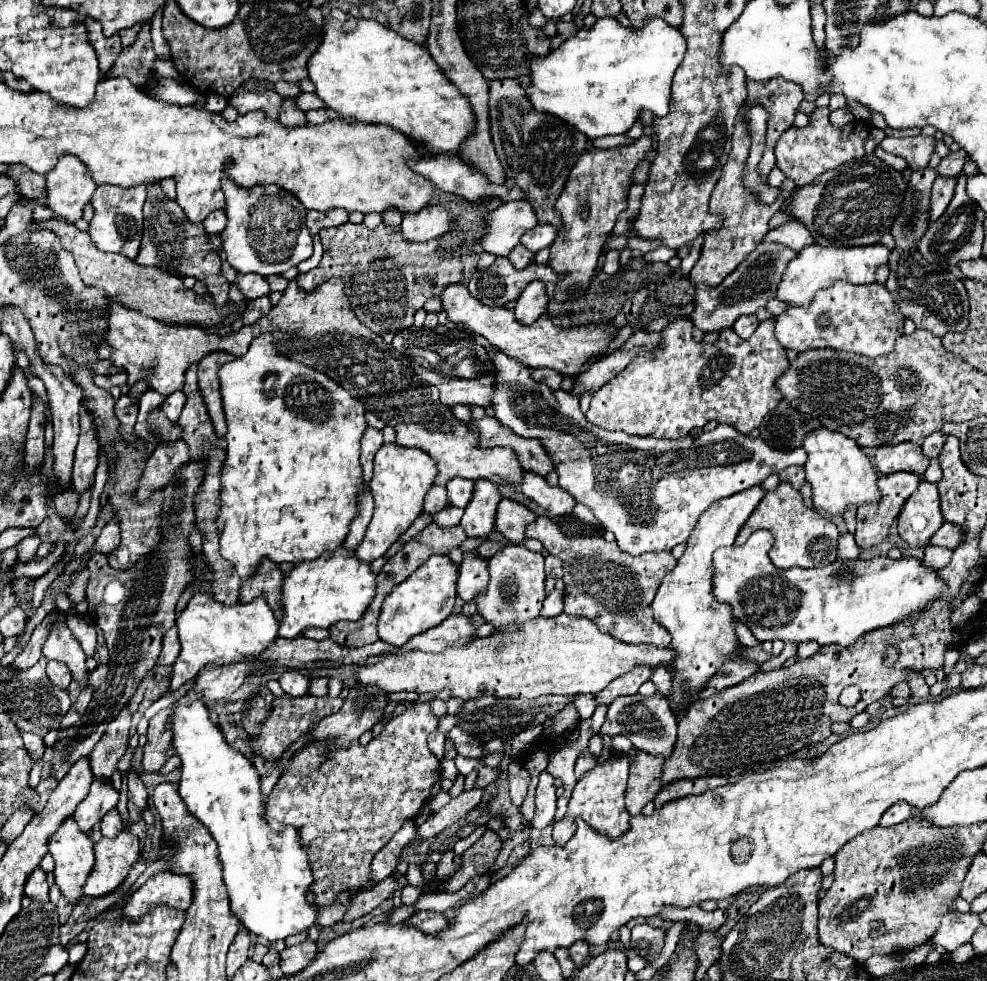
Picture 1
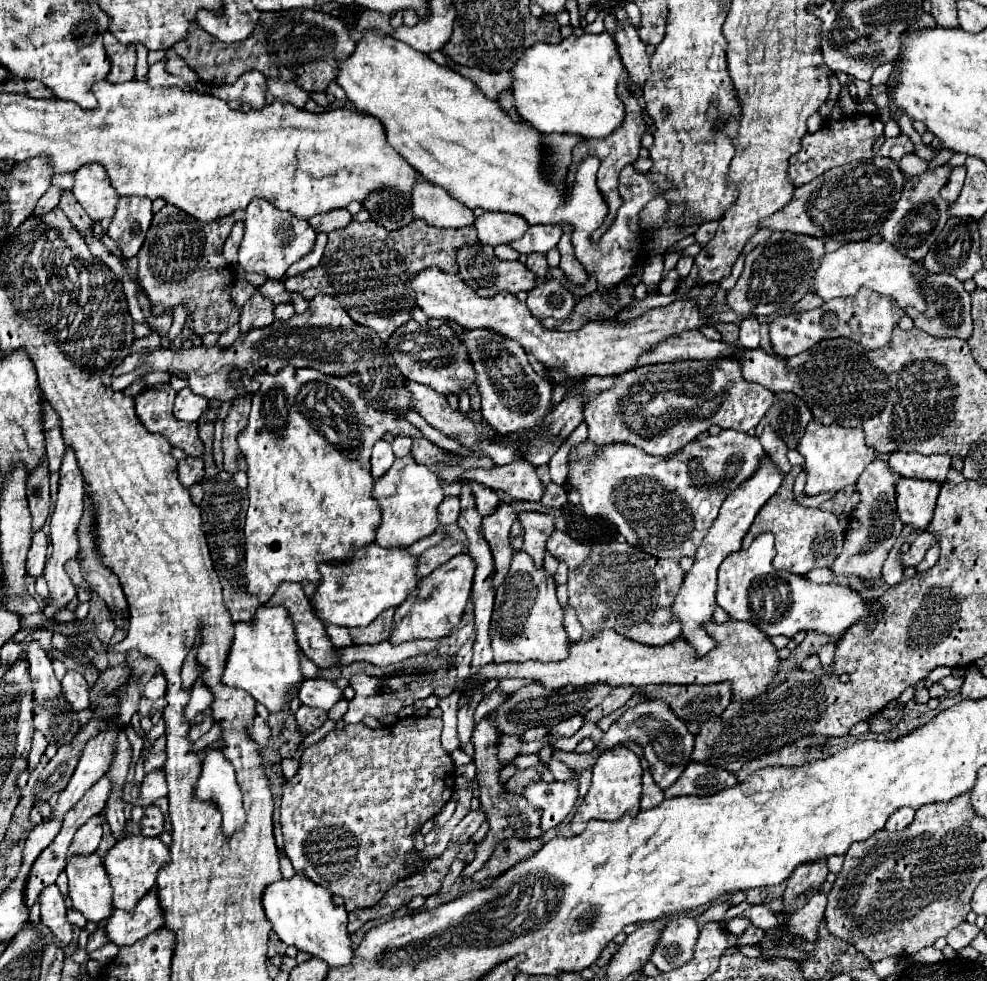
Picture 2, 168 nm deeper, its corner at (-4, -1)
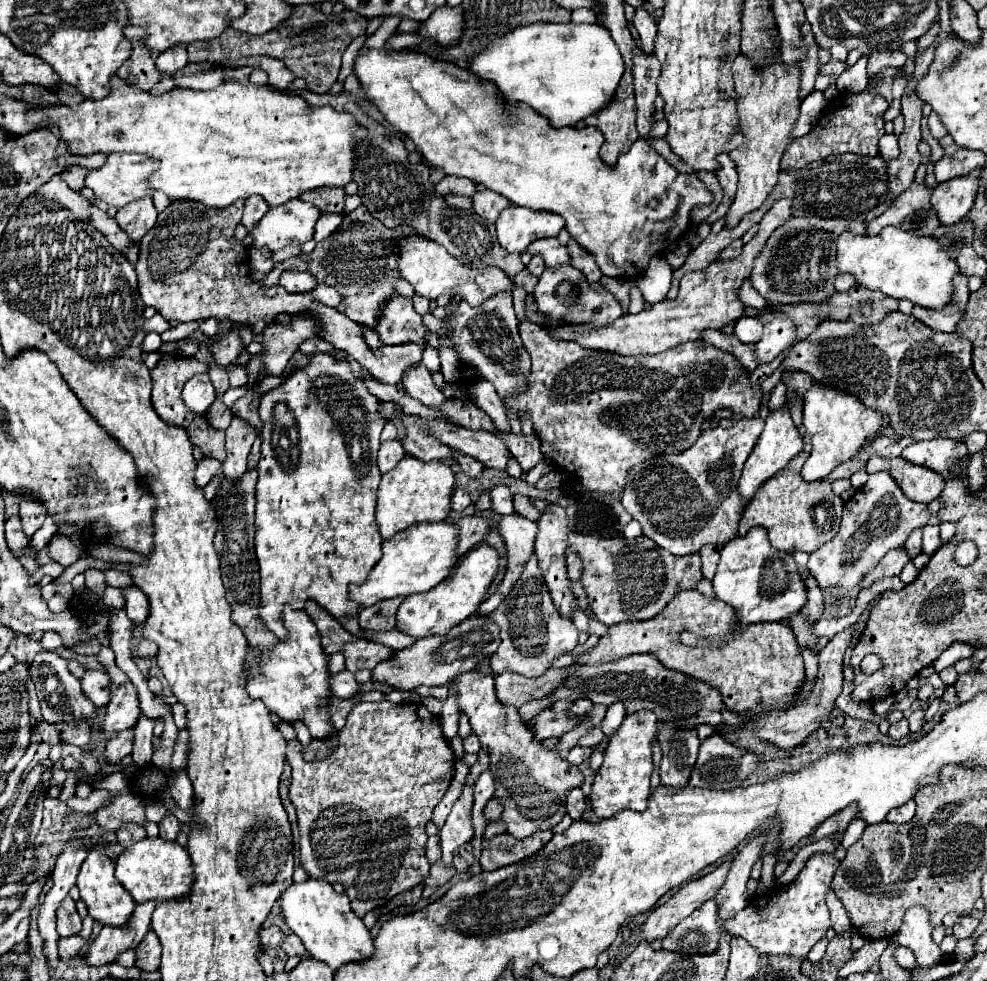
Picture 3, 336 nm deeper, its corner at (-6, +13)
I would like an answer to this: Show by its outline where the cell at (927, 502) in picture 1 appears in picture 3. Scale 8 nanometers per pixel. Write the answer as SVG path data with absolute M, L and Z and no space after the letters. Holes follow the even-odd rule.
M872 456L866 464L866 472L872 474L880 470L886 470L888 474L892 474L898 486L904 490L904 494L910 500L924 502L924 504L936 500L946 484L942 476L936 476L936 472L928 468L920 468L916 464L908 464L908 460L904 460L902 456L898 458Z

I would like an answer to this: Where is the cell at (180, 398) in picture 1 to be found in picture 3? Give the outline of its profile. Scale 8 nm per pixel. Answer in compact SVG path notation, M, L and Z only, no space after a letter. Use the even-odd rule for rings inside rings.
M196 374L190 378L182 390L182 400L184 404L196 412L196 414L206 414L206 410L212 406L216 400L216 390L212 386L212 380L208 374Z

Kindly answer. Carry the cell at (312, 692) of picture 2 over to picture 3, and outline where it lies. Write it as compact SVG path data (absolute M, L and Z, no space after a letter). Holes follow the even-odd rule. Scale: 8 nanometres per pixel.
M344 670L340 674L332 674L332 694L336 698L352 698L354 694L358 694L358 690L360 684L352 672Z

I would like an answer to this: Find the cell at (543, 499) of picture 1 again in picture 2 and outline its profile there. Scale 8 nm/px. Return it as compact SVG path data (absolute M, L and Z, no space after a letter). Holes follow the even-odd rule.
M512 462L506 466L494 466L492 470L470 470L462 480L476 480L492 490L502 490L514 500L540 502L544 484L536 476L536 468L530 462Z

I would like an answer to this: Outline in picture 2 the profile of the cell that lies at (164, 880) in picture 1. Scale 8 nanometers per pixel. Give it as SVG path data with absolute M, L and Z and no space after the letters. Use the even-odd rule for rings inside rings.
M152 888L134 908L134 912L114 910L106 924L106 934L110 942L118 946L130 946L150 932L158 930L164 920L164 910L158 900L156 888Z

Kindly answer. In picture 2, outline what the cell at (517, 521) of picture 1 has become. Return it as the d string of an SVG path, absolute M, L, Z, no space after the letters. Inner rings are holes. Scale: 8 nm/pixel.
M520 512L518 522L524 530L524 546L522 550L534 560L536 566L542 566L542 558L546 552L546 538L554 530L554 520L548 514L540 512Z

